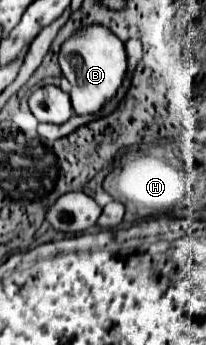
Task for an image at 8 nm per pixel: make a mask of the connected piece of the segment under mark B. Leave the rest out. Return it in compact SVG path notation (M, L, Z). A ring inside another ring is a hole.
M92 23L78 27L58 51L58 63L64 77L70 81L70 99L72 107L78 115L96 113L104 107L108 99L112 99L122 85L126 73L126 51L124 43L110 33L104 25Z

